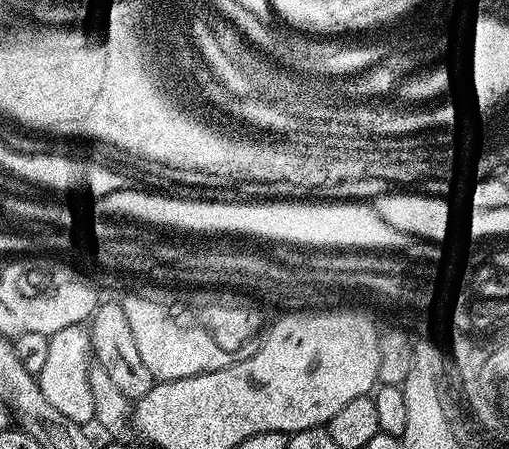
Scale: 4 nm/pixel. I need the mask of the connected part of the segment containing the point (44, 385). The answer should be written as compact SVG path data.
M84 325L63 328L49 335L47 361L43 372L36 375L37 387L43 392L47 404L55 412L63 412L67 420L89 424L93 422L95 399L91 396L91 376L89 368L93 358L93 344L88 329Z

